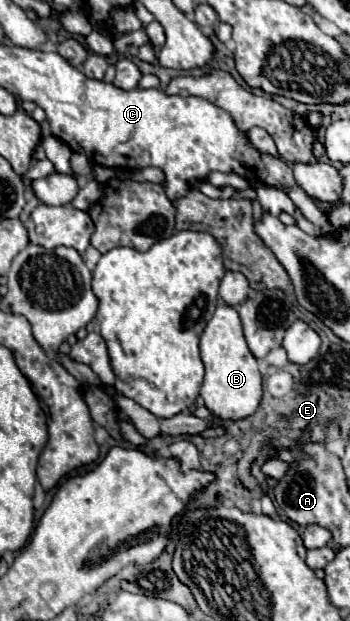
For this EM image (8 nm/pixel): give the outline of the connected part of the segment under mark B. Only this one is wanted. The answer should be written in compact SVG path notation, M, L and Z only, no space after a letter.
M218 305L214 317L208 321L204 333L200 335L200 357L206 367L200 397L208 411L220 419L240 421L250 417L262 399L262 375L258 371L258 361L250 353L238 311L230 305Z

